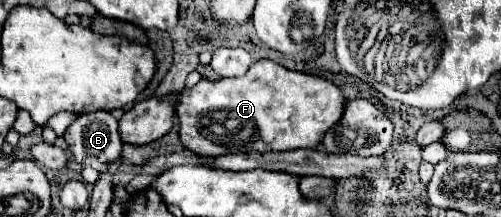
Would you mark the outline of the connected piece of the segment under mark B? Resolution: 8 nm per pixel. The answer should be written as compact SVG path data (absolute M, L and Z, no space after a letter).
M91 112L79 116L63 134L75 162L91 166L97 172L105 170L105 164L121 156L121 138L117 120L109 112Z

